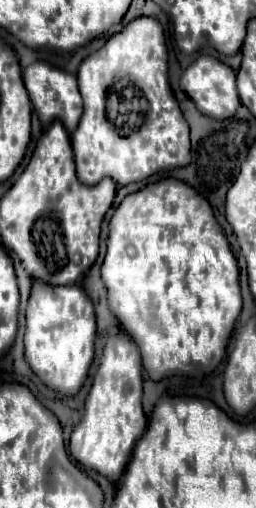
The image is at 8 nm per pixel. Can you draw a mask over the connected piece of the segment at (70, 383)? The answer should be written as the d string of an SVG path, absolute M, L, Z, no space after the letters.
M33 281L27 305L25 361L49 389L67 397L79 393L95 357L96 335L93 303L81 285L47 287L47 283Z

